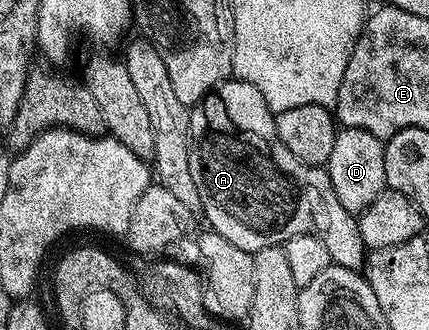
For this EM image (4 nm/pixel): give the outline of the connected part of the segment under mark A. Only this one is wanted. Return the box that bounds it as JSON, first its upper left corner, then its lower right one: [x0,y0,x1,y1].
[189,80,368,270]

